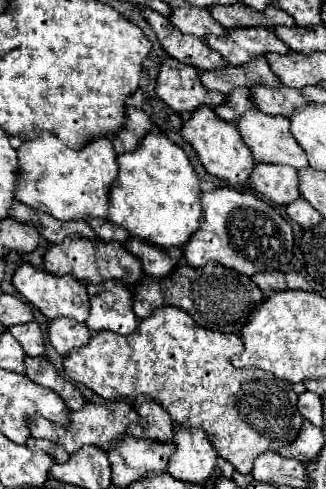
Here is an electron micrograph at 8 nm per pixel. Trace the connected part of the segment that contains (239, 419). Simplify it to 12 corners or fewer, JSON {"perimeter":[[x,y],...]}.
{"perimeter":[[154,309],[92,335],[68,379],[154,399],[250,473],[296,439],[288,381],[236,369],[238,335]]}

